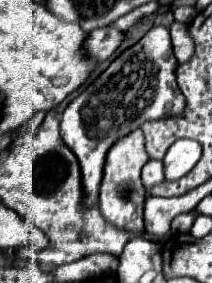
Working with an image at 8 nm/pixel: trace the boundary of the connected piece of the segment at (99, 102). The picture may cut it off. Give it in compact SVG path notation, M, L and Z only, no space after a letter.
M154 25L138 43L122 51L106 71L102 71L82 93L68 103L62 113L60 133L64 143L74 151L82 169L82 185L86 189L86 205L98 203L98 187L102 181L102 165L114 141L126 137L146 121L162 117L178 117L186 111L186 99L176 83L178 59L174 57L170 29Z

